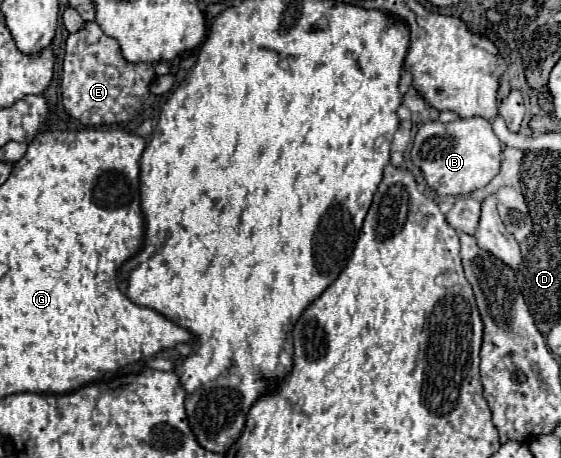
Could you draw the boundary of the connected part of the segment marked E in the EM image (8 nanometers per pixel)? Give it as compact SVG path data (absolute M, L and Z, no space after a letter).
M85 23L81 31L69 35L65 45L61 75L63 105L67 113L85 127L127 123L153 103L155 97L149 95L149 83L153 77L155 71L151 63L127 63L117 39L105 35L97 23Z

